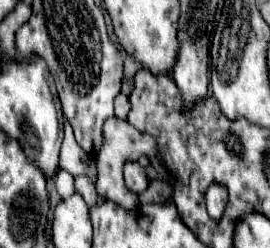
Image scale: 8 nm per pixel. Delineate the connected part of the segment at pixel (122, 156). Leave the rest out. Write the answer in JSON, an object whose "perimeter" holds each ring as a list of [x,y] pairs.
{"perimeter":[[[116,116],[108,118],[104,122],[104,134],[106,134],[106,142],[102,142],[102,150],[98,150],[96,154],[96,194],[98,198],[104,200],[112,200],[116,204],[120,204],[122,208],[128,208],[128,188],[124,184],[123,166],[126,160],[138,160],[140,156],[147,156],[151,165],[158,176],[166,175],[166,168],[162,164],[162,160],[156,154],[156,144],[154,138],[150,138],[148,134],[136,130],[134,126],[130,126],[126,120],[120,120]]]}

